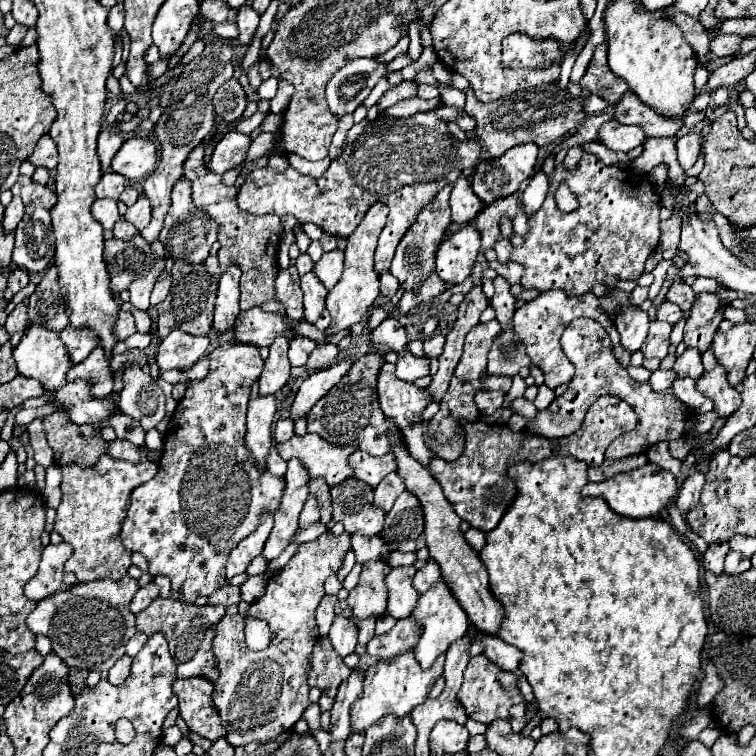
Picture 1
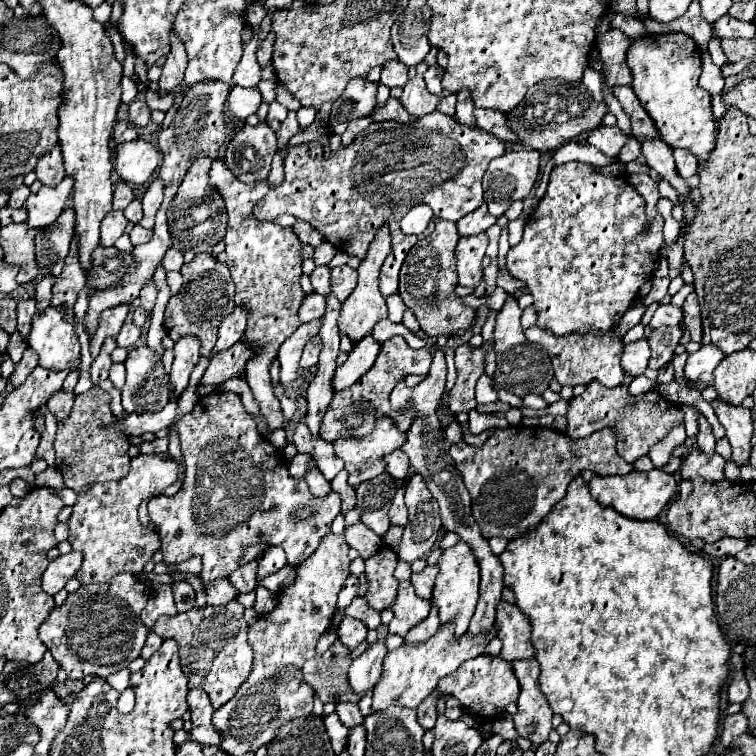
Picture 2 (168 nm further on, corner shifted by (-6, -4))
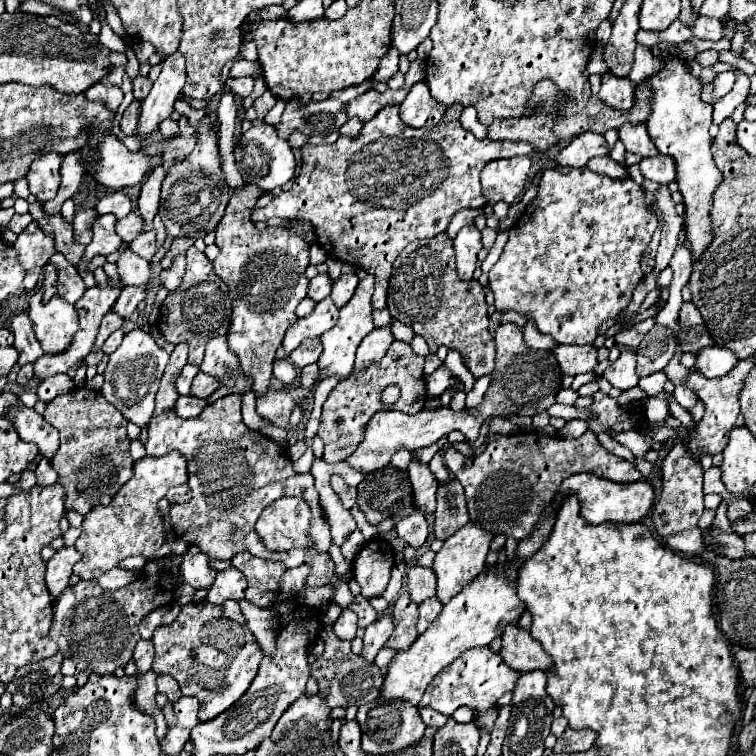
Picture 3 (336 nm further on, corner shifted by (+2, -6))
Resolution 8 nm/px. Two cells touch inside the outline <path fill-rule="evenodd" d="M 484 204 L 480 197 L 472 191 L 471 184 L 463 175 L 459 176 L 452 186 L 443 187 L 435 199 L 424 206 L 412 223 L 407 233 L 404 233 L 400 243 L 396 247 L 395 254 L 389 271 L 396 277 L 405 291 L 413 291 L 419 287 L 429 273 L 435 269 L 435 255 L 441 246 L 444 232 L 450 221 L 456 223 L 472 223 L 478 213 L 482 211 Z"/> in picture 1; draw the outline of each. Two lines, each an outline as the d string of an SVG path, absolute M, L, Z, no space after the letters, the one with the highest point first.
M463 175L452 185L449 197L451 221L456 223L472 223L484 204L480 197L472 191L471 184Z
M452 186L443 187L436 194L435 199L432 199L431 203L420 210L416 221L409 226L407 233L404 233L396 247L389 271L404 286L405 291L413 291L414 288L419 287L424 278L435 269L435 255L451 221L449 208L451 191Z

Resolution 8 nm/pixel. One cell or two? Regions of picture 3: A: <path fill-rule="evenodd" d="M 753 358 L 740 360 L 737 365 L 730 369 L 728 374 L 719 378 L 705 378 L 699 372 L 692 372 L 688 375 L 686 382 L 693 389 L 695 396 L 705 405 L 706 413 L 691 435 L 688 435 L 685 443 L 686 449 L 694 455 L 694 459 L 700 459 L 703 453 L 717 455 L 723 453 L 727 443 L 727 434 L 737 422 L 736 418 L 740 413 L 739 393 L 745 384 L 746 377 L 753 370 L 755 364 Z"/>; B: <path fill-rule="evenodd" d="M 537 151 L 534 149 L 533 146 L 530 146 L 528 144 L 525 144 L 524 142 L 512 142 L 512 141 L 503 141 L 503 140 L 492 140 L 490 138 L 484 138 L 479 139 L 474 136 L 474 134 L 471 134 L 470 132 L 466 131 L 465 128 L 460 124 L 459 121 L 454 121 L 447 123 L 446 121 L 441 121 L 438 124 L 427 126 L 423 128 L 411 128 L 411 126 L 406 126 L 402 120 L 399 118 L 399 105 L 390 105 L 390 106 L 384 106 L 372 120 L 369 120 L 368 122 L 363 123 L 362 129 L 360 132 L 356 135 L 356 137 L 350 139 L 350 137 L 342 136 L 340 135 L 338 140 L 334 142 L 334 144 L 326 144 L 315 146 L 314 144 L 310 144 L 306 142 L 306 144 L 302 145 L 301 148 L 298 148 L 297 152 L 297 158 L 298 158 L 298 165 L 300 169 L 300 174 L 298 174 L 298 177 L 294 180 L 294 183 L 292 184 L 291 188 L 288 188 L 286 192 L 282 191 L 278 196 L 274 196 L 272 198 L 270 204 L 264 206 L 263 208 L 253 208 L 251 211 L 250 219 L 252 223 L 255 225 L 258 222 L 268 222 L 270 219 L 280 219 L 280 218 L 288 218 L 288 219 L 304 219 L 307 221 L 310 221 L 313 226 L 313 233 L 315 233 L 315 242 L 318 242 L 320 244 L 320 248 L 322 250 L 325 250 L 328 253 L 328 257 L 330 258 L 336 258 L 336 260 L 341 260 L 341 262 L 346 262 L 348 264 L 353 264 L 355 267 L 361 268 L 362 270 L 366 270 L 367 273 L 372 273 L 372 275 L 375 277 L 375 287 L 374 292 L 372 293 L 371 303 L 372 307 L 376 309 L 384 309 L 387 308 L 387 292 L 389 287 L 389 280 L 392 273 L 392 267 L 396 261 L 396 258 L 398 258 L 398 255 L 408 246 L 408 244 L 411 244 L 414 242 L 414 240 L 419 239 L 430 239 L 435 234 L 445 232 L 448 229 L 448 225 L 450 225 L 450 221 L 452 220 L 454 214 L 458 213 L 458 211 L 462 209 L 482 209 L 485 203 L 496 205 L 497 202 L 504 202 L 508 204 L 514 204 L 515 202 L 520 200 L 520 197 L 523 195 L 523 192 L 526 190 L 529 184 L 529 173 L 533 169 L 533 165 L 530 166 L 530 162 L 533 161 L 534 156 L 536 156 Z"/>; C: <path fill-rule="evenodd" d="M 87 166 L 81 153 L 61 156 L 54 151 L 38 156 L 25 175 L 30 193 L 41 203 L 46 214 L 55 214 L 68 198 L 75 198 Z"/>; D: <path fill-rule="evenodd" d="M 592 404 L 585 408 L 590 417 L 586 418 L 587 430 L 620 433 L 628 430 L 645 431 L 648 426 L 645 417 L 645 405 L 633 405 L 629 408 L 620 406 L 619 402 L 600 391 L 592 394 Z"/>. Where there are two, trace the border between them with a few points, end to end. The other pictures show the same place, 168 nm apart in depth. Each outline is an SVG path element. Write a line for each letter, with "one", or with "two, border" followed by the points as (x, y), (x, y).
A: one
B: two, border (532, 158), (528, 154), (522, 154), (491, 159), (480, 172), (481, 196), (485, 202)
C: two, border (63, 157), (58, 170), (60, 183), (57, 191), (53, 198), (41, 203)
D: one

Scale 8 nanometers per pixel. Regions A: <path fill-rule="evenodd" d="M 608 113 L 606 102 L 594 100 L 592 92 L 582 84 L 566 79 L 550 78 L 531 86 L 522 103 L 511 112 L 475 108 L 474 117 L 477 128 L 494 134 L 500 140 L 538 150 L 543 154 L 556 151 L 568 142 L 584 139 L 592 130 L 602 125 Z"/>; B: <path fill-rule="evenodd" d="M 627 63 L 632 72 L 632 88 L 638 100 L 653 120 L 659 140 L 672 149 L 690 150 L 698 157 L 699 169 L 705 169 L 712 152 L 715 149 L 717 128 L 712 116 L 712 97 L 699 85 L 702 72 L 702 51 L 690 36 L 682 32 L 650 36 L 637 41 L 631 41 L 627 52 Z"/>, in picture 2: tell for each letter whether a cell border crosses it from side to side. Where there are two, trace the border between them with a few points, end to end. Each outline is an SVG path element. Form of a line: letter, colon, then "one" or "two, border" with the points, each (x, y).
A: two, border (507, 113), (508, 125), (518, 136), (521, 144)
B: one

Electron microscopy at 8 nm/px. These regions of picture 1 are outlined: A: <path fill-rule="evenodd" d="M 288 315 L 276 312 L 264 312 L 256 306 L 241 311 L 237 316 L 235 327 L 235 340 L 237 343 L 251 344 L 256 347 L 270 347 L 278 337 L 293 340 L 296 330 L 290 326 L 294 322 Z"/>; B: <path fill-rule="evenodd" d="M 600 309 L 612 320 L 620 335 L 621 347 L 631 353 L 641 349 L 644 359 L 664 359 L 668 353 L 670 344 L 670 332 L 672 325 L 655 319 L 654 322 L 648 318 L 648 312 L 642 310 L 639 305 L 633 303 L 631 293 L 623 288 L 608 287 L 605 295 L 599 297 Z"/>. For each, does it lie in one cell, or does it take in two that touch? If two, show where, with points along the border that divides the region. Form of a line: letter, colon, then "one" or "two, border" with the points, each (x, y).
A: one
B: two, border (651, 321), (648, 324), (647, 335), (641, 344), (641, 348)

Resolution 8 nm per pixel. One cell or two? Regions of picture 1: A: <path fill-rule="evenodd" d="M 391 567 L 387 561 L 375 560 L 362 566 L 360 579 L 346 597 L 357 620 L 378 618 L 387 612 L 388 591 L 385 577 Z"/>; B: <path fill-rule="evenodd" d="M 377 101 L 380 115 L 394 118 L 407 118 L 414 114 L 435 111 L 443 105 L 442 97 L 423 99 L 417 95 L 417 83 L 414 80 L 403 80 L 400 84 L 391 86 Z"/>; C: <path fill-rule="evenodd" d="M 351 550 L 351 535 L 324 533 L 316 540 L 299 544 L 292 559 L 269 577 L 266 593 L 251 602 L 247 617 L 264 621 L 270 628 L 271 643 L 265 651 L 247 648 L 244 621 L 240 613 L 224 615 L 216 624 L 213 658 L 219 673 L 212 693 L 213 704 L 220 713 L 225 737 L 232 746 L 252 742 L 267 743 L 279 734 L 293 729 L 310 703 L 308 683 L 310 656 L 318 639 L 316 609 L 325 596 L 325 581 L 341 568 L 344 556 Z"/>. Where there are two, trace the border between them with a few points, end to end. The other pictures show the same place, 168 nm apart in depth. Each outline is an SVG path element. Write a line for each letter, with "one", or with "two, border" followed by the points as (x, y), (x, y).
A: one
B: two, border (416, 95), (394, 103), (384, 113)
C: one

